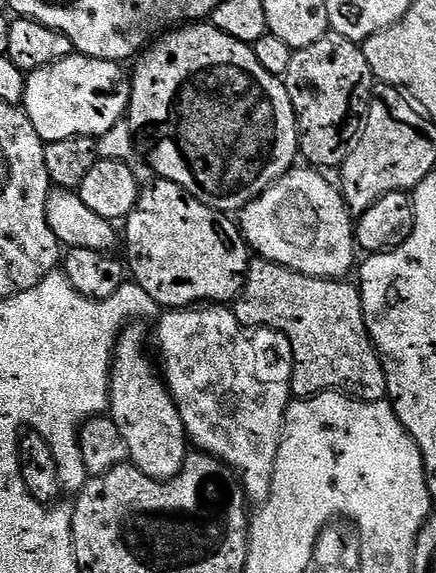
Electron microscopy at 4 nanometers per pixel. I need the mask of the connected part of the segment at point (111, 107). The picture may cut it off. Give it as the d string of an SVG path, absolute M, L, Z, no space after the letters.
M72 53L64 60L56 60L39 70L32 70L26 74L26 91L21 105L26 111L32 128L42 137L43 143L69 138L93 138L104 136L108 128L127 117L130 109L130 78L121 65L108 60L96 60L80 53Z

